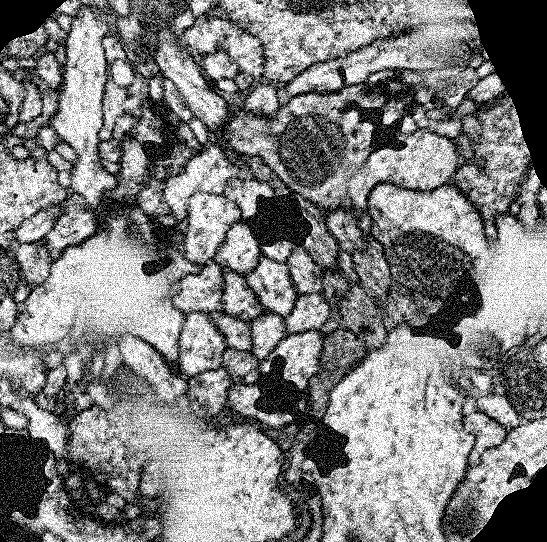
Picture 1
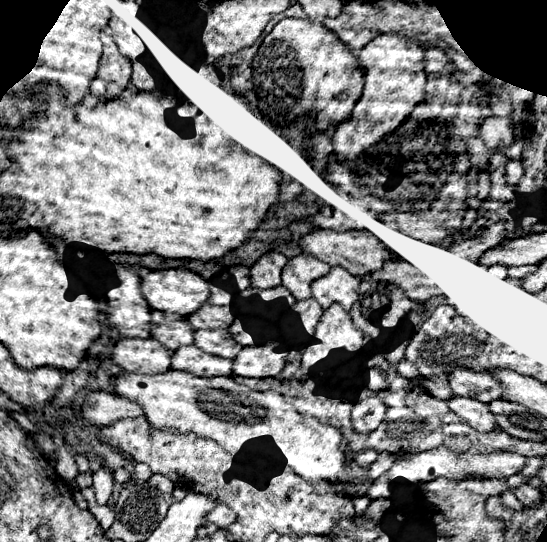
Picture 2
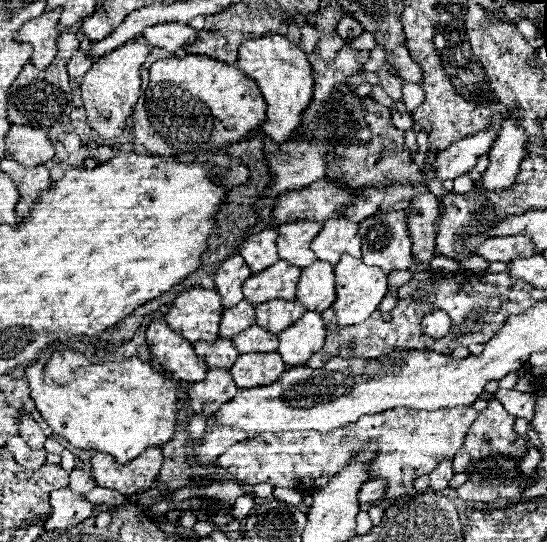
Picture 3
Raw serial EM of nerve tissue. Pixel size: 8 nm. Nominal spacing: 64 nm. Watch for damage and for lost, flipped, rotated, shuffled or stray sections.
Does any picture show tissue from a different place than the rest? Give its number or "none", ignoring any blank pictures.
none

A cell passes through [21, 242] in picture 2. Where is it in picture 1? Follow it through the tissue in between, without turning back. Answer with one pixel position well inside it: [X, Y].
[233, 479]

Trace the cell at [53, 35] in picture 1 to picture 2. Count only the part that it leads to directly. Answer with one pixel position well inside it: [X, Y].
[527, 494]

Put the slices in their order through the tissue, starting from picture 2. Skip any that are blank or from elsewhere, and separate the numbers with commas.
2, 3, 1

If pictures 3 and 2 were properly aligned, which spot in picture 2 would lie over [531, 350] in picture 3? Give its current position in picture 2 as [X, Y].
[440, 478]

